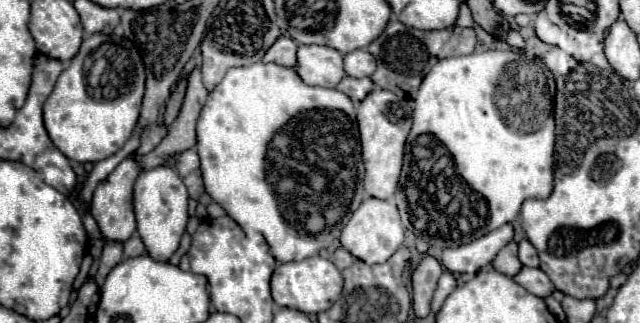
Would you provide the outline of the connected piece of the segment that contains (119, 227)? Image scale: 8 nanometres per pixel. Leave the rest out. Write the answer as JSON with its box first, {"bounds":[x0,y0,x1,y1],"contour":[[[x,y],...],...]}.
{"bounds":[90,158,140,242],"contour":[[[124,158],[116,170],[96,186],[92,204],[90,204],[90,214],[94,216],[102,238],[104,240],[114,240],[114,242],[124,242],[136,232],[136,220],[134,220],[134,210],[132,210],[132,186],[134,180],[138,178],[140,168],[132,158]]]}

